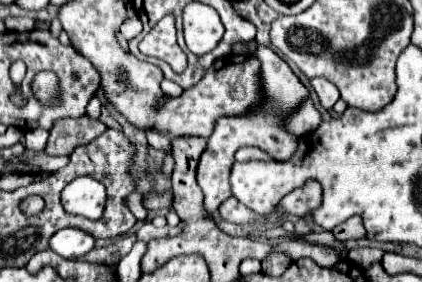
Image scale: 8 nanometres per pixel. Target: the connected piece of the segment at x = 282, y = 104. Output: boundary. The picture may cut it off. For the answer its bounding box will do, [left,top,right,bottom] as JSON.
[198,45,308,213]

